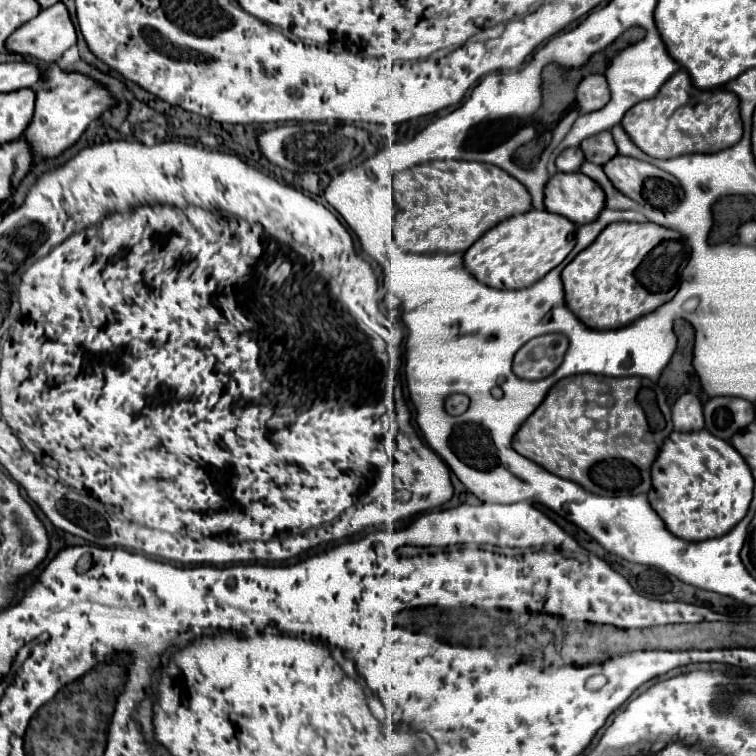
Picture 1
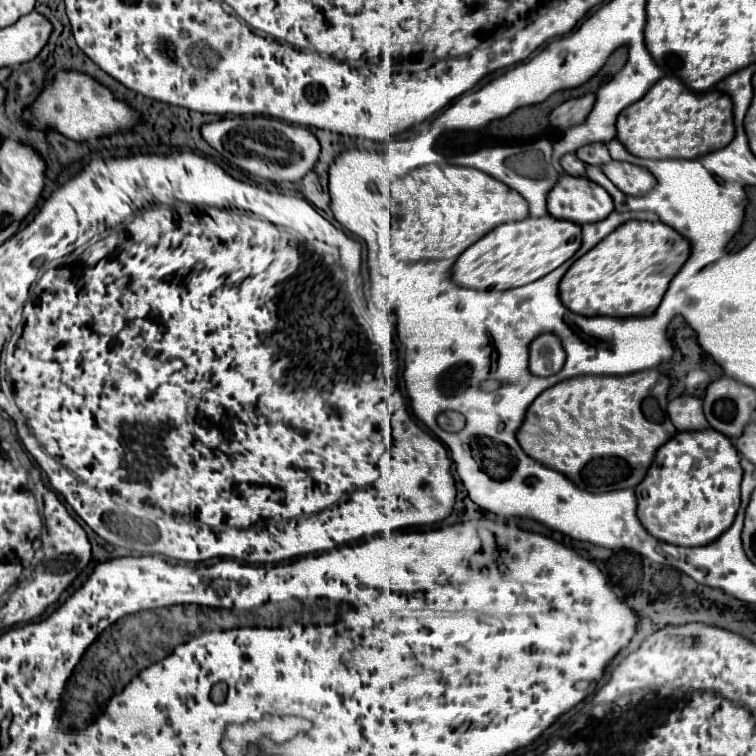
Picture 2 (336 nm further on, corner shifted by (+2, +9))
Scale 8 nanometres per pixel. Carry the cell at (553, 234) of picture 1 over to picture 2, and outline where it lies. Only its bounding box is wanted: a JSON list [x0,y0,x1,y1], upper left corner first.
[453,217,581,289]

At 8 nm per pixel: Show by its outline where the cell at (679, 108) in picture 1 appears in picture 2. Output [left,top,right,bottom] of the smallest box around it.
[617,75,733,159]

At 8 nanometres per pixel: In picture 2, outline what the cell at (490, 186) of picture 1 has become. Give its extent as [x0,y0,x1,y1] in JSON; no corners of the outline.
[391,165,529,261]

